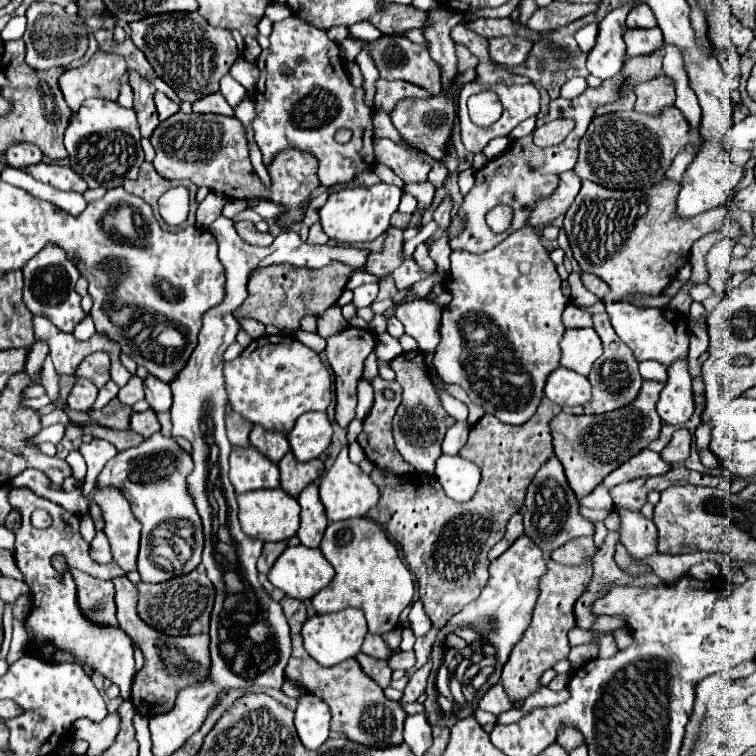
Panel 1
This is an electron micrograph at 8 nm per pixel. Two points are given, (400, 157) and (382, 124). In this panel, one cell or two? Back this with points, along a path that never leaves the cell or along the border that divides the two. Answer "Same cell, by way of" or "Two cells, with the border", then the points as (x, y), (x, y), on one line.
Two cells, with the border (374, 139), (382, 137), (389, 138), (389, 140), (392, 140), (397, 144), (406, 147), (409, 146)

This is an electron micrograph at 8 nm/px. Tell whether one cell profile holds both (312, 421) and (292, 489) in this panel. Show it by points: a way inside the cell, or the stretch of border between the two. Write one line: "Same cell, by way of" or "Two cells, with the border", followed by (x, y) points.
Two cells, with the border (290, 451), (295, 455), (295, 458), (299, 462), (308, 462), (309, 460), (320, 459)

